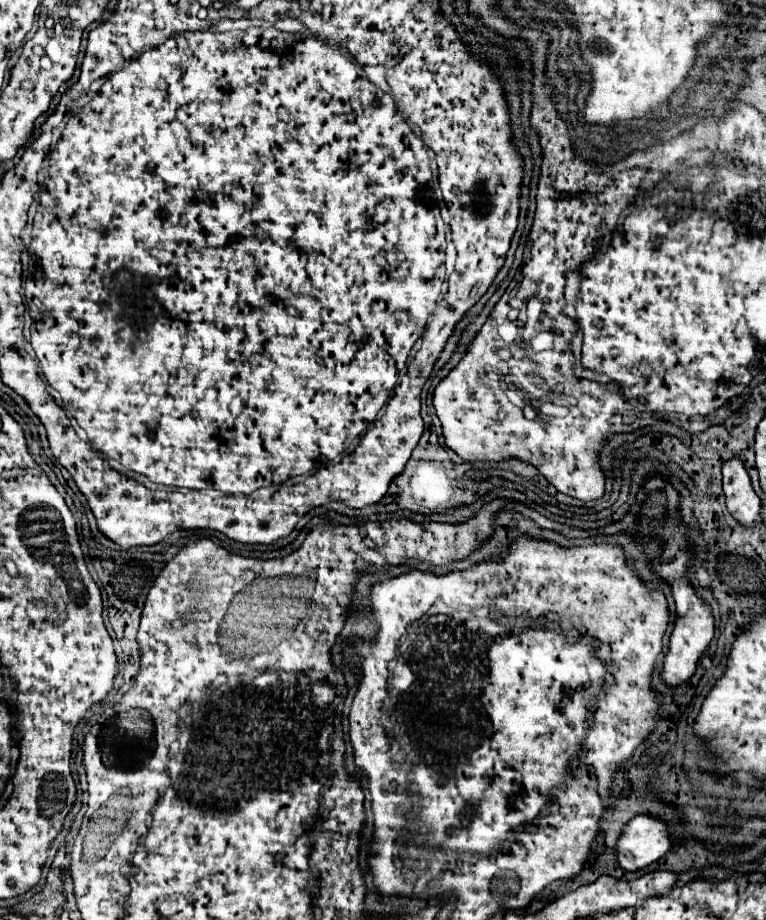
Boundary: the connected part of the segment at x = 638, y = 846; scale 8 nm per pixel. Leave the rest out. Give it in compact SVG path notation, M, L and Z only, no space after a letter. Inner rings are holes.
M637 816L623 826L623 832L615 844L617 864L627 872L641 870L657 862L669 846L669 832L663 820L653 816Z

